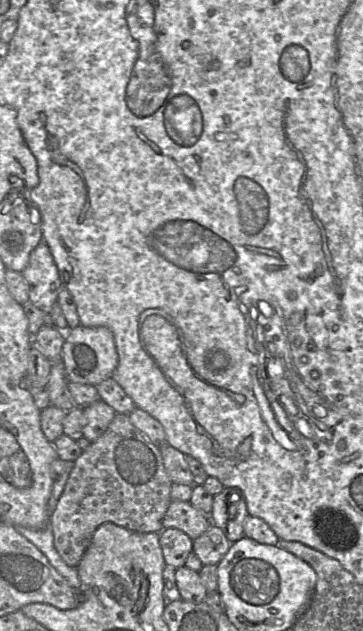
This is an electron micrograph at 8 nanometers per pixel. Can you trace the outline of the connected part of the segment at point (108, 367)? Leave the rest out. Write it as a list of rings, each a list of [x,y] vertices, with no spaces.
[[[79,325],[65,332],[62,348],[62,363],[71,382],[96,386],[103,380],[112,377],[118,364],[113,332],[105,326],[85,327]]]

